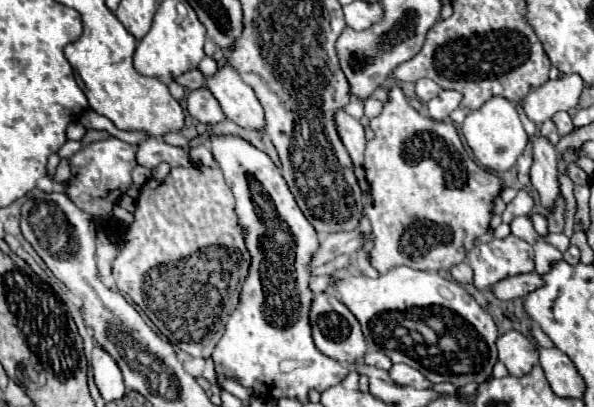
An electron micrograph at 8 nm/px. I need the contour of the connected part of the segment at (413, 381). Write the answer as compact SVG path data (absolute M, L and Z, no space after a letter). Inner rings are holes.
M393 364L389 374L397 384L407 384L407 386L417 386L417 388L433 388L433 382L429 382L419 370L413 370L407 364Z

